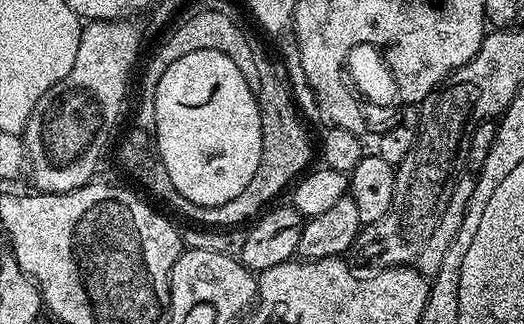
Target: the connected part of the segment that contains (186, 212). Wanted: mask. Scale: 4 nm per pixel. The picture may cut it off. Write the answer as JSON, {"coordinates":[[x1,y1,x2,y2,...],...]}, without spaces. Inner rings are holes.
{"coordinates":[[138,102,136,118,141,126,132,129,120,146,120,162,123,168,148,191,170,204,174,211,180,212,186,219,193,220,196,224,209,224,212,228,228,228,231,224,242,223,243,220,251,221,253,218,259,217,275,201,272,199,284,187,287,189,305,171,305,168,302,167,302,158,306,154,306,142,302,142,302,140,298,142,298,136,302,138,302,130,298,130,298,126,266,126,266,136,262,136,262,158,254,178,250,178,250,186,246,186,246,190,242,190,242,194,238,194,238,198,234,198,222,206,198,206,194,202,190,202,190,198,182,198,182,194,175,189,174,182,171,181,170,174,166,171,165,163,161,160,160,152,155,146,155,135,150,129,155,123,154,108,148,108,148,112,144,112,144,105],[288,134,296,138,296,142,294,142,296,146,286,146]]}

